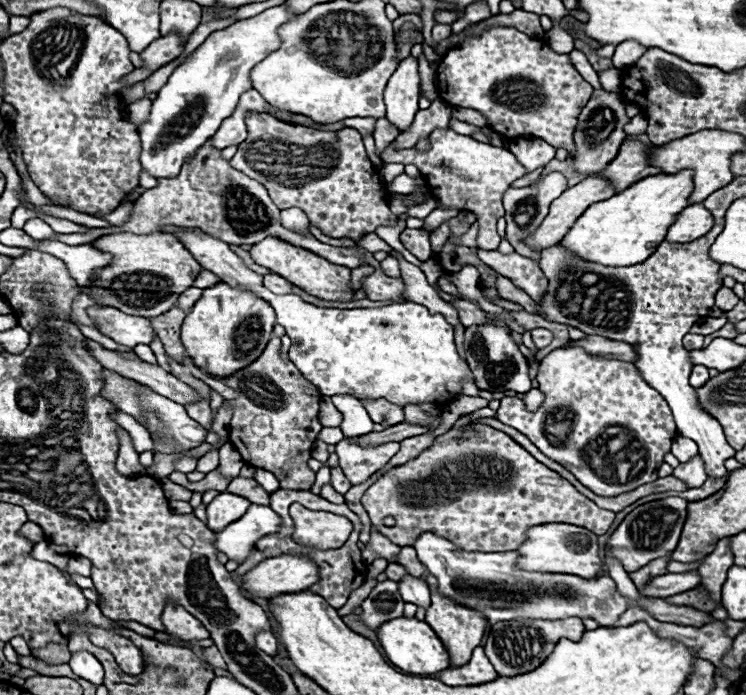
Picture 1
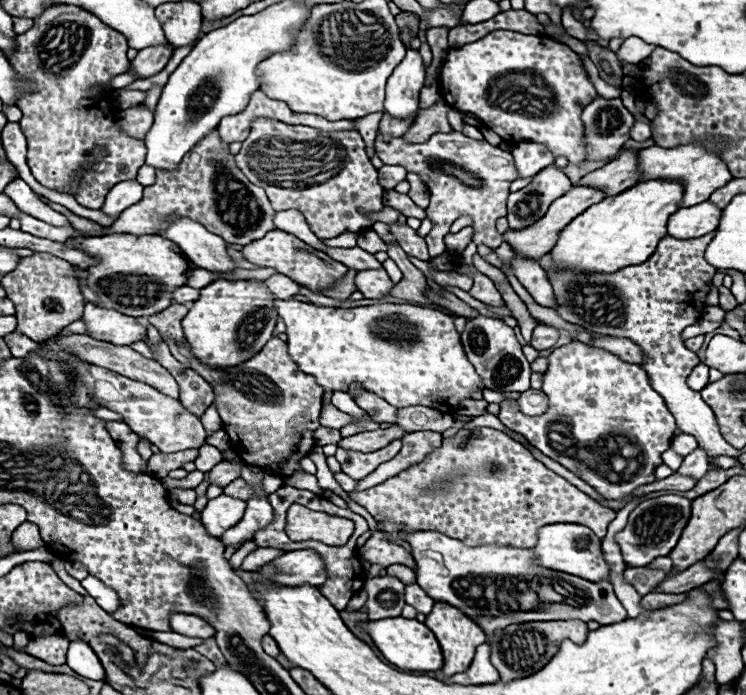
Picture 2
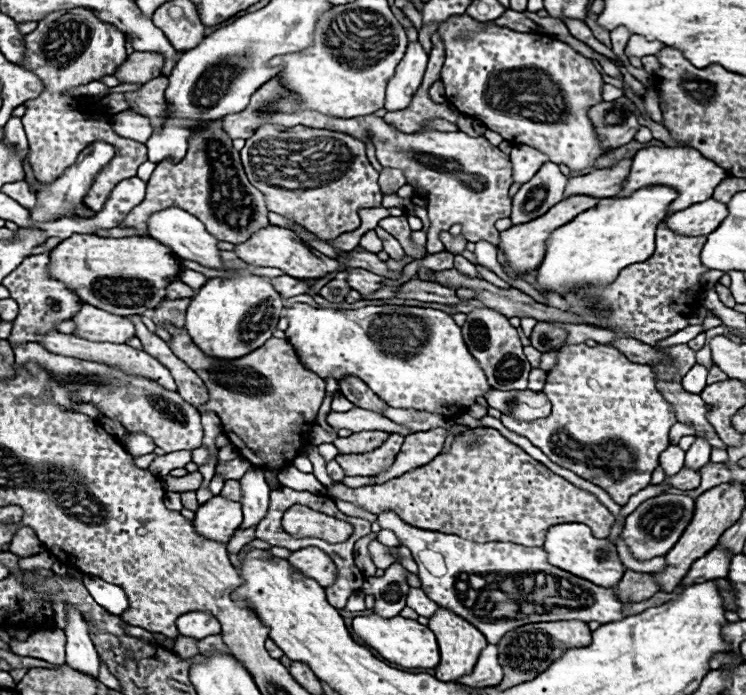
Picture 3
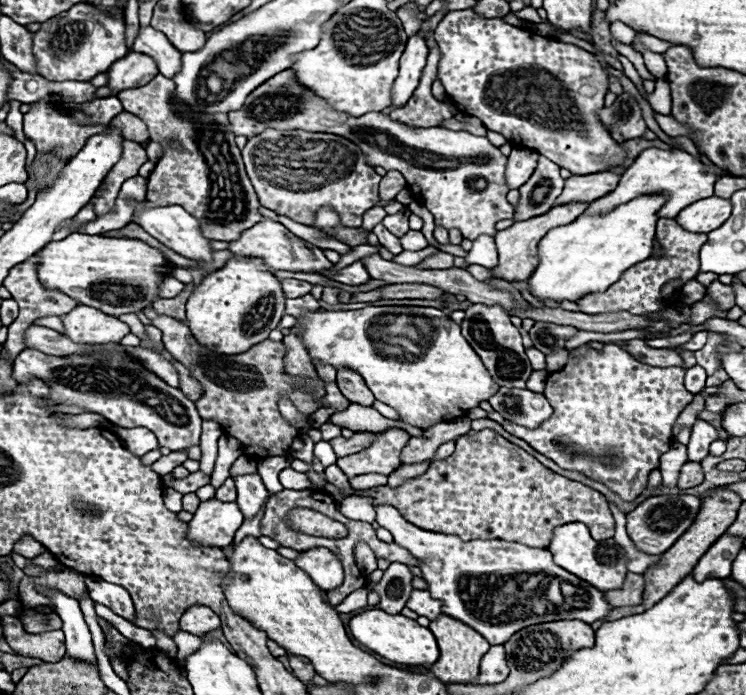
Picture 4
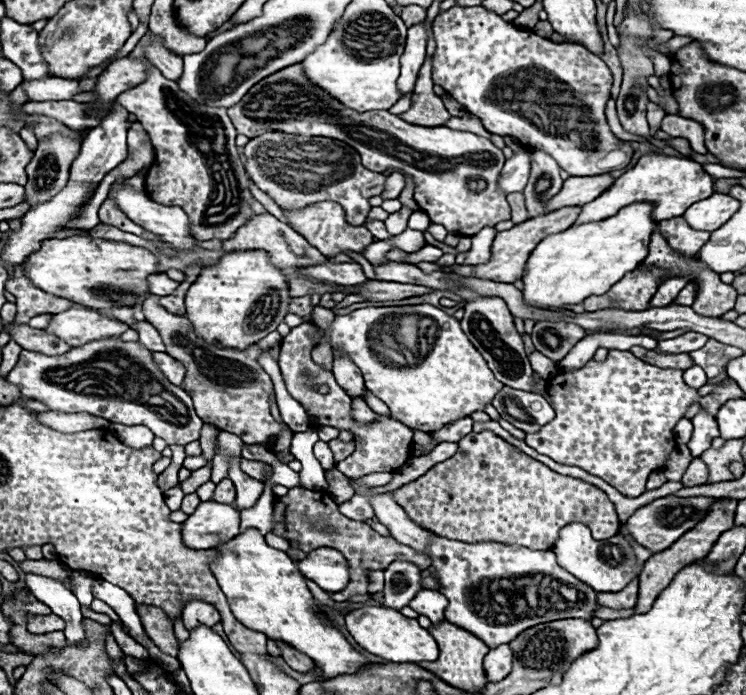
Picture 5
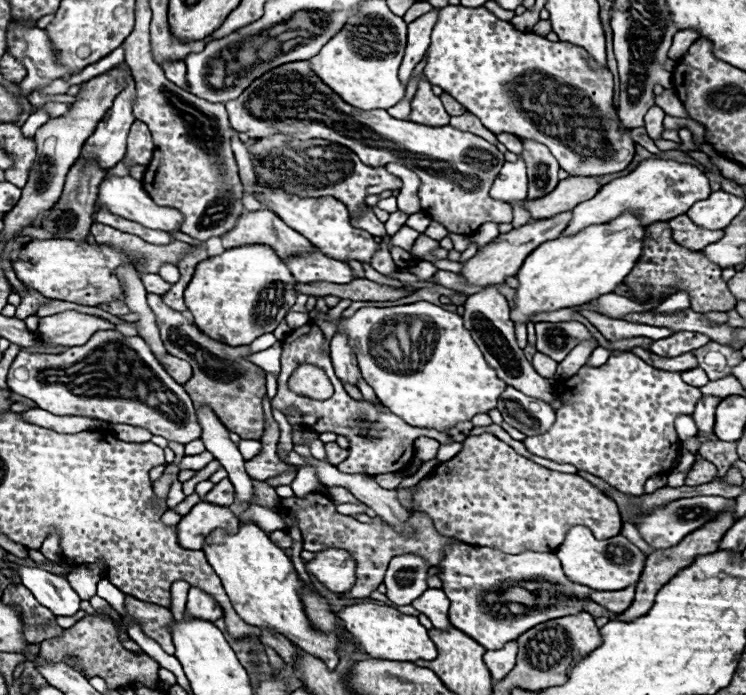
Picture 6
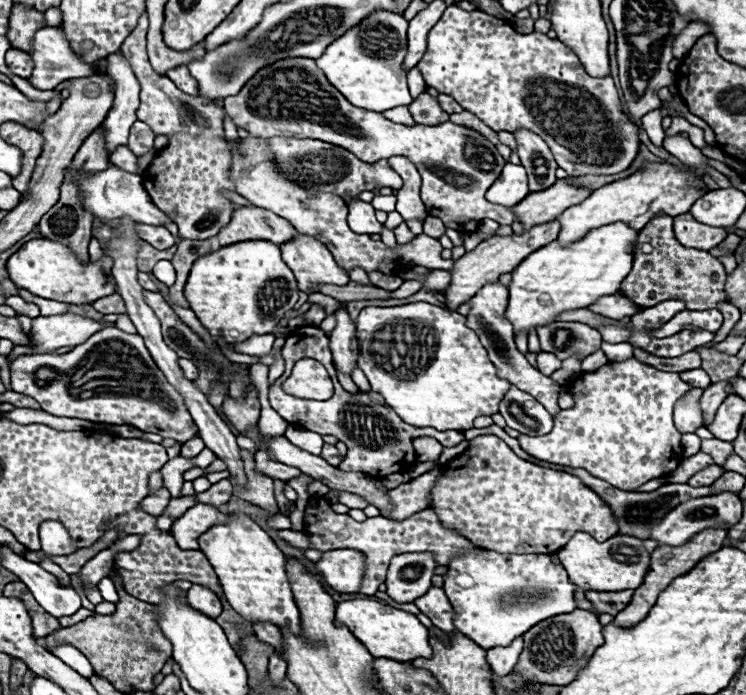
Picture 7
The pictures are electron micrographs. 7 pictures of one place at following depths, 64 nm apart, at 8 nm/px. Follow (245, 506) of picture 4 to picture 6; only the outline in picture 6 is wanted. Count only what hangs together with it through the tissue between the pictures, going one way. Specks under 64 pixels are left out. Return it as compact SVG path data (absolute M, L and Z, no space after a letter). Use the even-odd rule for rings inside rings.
M208 406L196 408L196 418L202 426L200 438L206 446L206 450L212 452L214 458L226 468L228 478L232 480L232 484L236 488L236 498L242 500L242 502L250 502L250 498L254 494L252 478L244 470L242 454L238 452L236 444L230 440L228 428L216 418L214 410L208 408Z

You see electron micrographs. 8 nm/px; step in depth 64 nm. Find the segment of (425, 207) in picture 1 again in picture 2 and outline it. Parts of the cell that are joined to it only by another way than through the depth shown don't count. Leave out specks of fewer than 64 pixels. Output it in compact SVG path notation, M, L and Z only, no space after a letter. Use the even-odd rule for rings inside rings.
M396 190L384 192L384 206L400 210L404 216L414 216L414 218L420 218L420 220L426 218L424 208L418 208L406 194L398 194Z

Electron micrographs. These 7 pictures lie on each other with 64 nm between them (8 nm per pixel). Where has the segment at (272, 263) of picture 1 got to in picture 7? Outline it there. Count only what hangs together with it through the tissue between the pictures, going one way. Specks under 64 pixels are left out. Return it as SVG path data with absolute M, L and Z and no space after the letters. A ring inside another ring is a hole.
M238 206L232 212L232 220L218 232L222 246L232 242L244 242L248 238L268 238L278 246L288 242L292 234L298 234L286 218L272 214L270 210L256 206Z

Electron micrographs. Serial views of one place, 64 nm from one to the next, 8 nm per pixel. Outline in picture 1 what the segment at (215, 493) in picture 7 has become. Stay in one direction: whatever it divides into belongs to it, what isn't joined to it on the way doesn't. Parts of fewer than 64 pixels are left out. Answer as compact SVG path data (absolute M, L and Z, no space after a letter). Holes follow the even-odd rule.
M240 476L234 478L228 484L226 492L242 496L242 498L248 498L250 502L260 502L260 504L268 504L268 498L270 498L270 494L256 480L252 480L252 478L240 478Z

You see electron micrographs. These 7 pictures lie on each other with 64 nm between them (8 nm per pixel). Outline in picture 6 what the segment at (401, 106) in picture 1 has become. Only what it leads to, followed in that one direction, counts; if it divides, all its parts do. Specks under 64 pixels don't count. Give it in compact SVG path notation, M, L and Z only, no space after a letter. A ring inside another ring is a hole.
M432 8L430 12L422 14L420 18L408 24L408 46L406 46L406 56L402 60L402 66L400 66L400 80L404 84L408 82L414 66L424 58L430 46L430 32L438 20L438 12L440 8Z

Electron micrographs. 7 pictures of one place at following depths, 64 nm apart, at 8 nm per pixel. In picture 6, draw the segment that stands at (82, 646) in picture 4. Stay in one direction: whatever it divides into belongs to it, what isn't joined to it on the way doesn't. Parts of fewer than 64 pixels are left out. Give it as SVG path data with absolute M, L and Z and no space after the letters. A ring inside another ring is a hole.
M18 566L16 572L22 578L22 584L34 594L34 598L52 610L54 616L72 616L80 610L80 596L70 588L68 580L56 576L38 566Z

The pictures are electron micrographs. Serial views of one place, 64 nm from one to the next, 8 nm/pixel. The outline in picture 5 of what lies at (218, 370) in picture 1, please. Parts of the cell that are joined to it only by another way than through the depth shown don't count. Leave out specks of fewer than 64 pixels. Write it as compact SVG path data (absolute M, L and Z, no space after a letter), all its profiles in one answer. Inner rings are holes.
M234 250L226 252L216 264L202 266L200 276L186 292L186 314L196 334L206 342L242 350L278 328L288 314L290 300L288 276L270 262L268 252Z

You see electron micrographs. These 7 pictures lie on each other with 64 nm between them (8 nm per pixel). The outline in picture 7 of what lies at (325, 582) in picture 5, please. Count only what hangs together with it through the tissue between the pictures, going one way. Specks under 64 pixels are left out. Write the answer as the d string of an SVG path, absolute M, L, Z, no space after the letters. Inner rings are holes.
M340 548L340 550L328 550L324 552L322 560L314 564L314 570L318 576L324 578L328 586L332 586L336 592L358 592L362 586L362 578L366 574L366 556L358 550Z

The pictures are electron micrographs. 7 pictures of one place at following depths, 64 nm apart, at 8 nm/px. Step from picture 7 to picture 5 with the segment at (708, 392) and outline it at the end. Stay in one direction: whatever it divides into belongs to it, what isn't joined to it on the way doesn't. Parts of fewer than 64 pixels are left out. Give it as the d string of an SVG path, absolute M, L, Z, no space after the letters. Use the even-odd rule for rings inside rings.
M700 408L698 414L692 418L692 424L694 424L694 434L692 434L692 440L688 442L688 448L694 458L700 458L700 454L710 446L712 438L718 436L716 418L708 414L704 408Z

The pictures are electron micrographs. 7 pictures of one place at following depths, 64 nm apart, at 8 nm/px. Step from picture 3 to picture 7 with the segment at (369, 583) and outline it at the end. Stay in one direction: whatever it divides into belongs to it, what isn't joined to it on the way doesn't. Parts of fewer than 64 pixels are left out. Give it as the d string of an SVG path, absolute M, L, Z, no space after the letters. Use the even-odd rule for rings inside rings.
M408 552L392 558L386 586L392 600L406 604L414 602L432 588L432 576L436 570L434 552Z

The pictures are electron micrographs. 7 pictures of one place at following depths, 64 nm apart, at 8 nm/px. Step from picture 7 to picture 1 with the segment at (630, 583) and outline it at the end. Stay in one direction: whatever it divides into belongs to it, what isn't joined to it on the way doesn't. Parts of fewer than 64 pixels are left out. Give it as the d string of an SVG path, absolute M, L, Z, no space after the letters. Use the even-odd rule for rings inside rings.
M544 524L544 526L534 526L532 530L528 530L528 542L524 542L518 552L520 552L520 560L518 566L524 570L534 570L534 572L558 572L558 574L576 574L580 578L592 580L598 578L602 572L602 558L598 554L598 536L592 534L590 530L584 530L580 526L572 526L572 524Z

